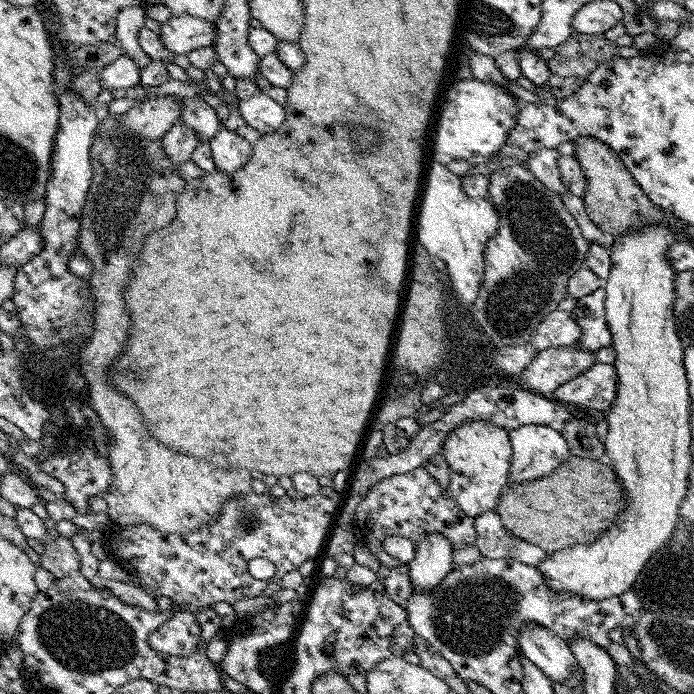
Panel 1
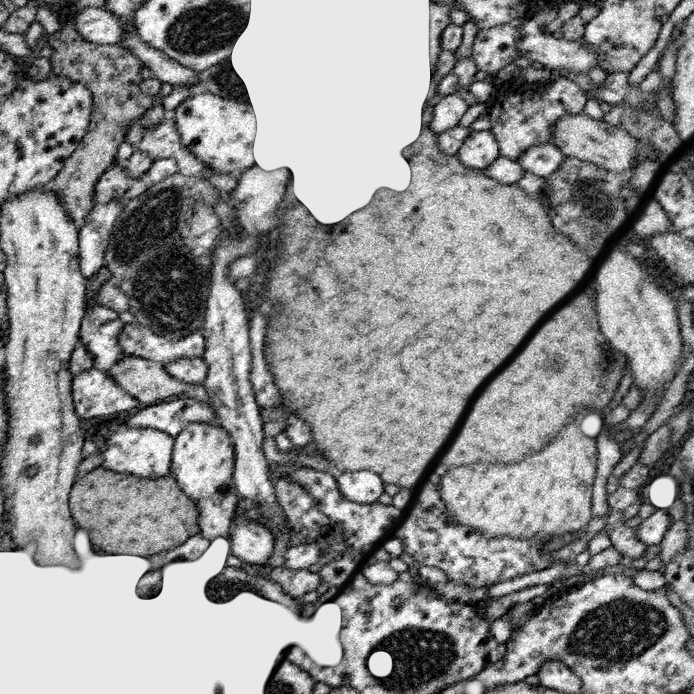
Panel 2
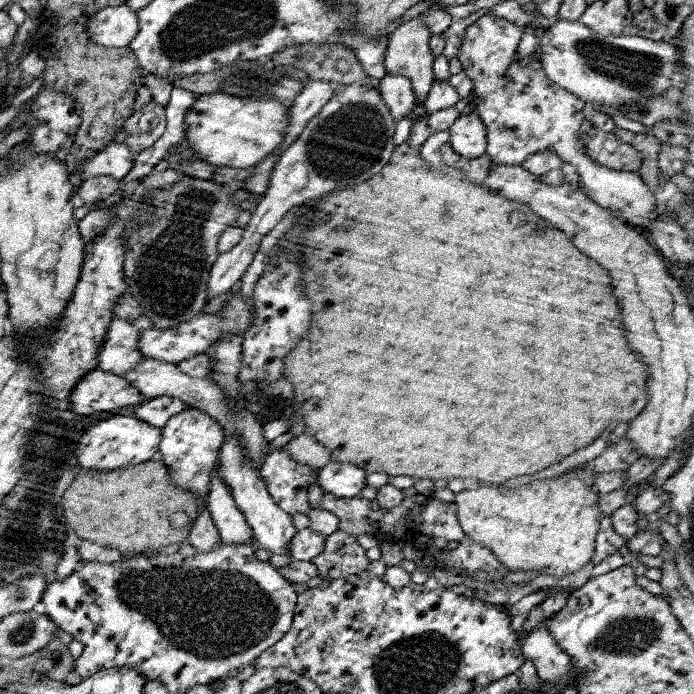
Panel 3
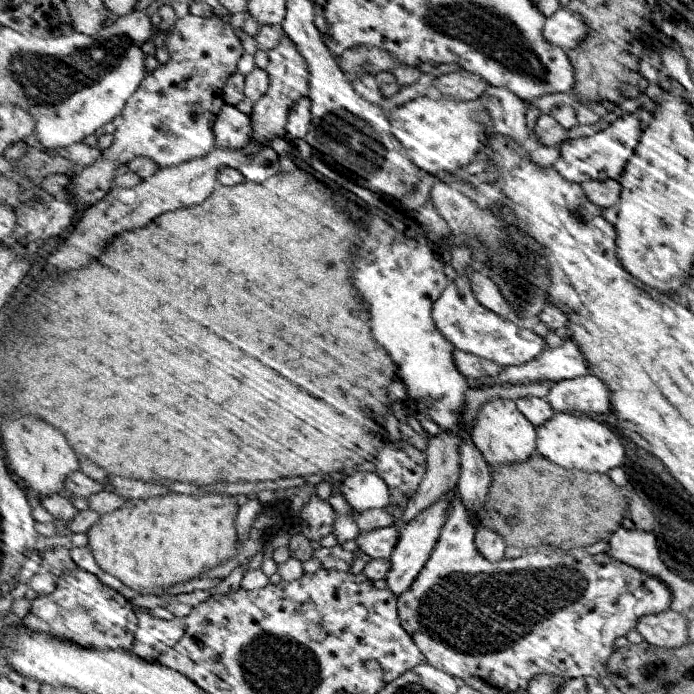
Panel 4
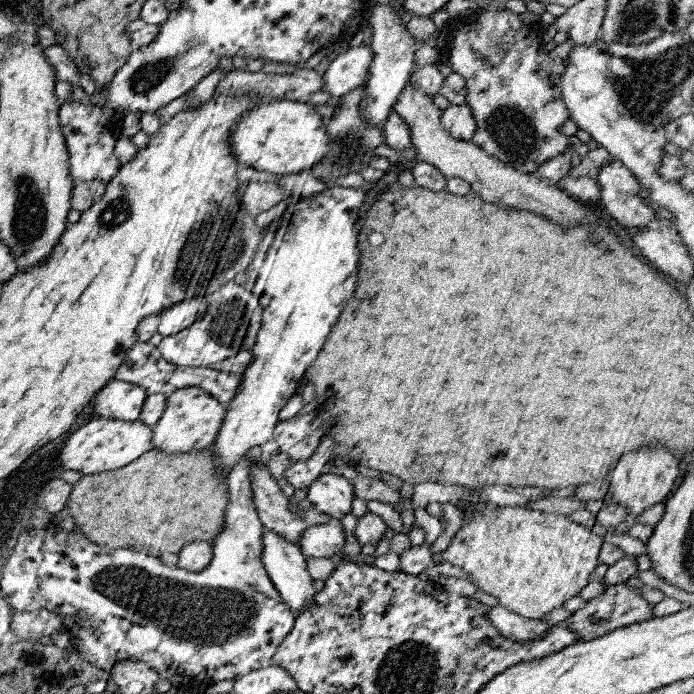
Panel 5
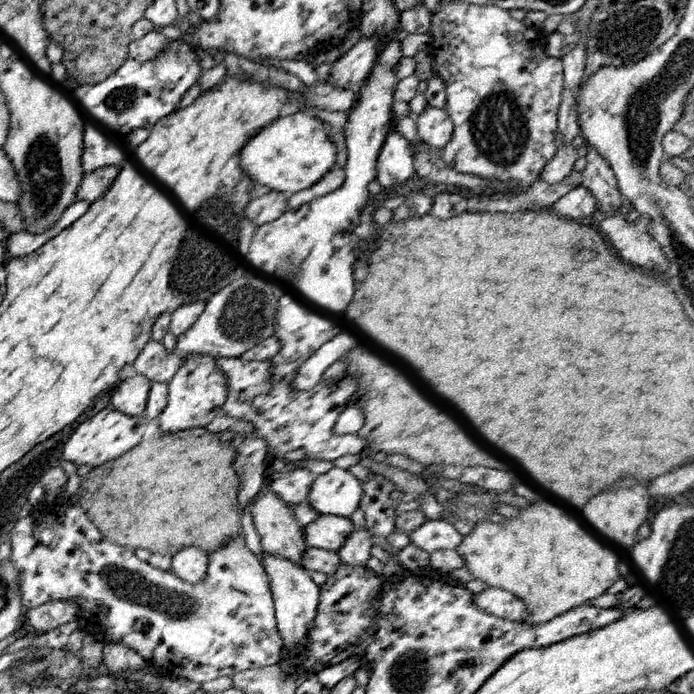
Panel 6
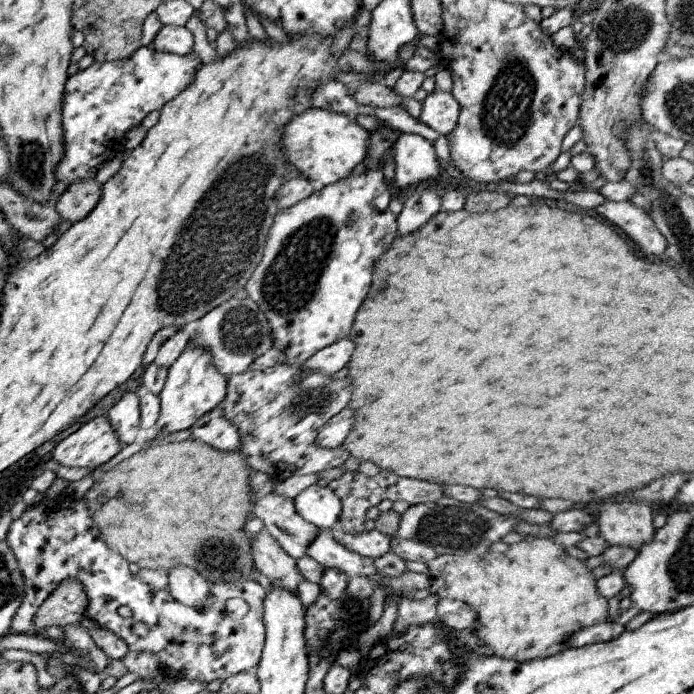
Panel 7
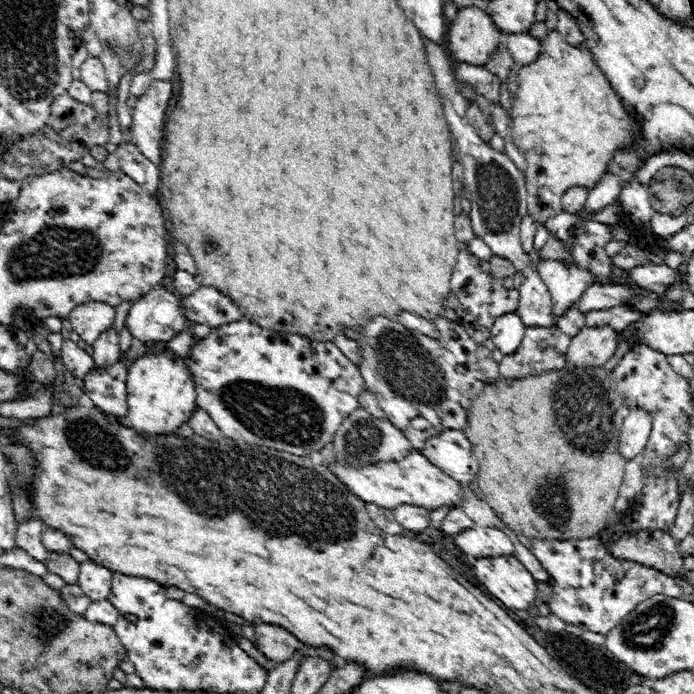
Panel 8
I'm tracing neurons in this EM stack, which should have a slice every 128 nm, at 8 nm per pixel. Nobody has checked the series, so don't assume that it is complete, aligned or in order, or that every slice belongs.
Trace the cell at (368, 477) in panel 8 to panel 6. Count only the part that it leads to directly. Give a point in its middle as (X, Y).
(197, 393)

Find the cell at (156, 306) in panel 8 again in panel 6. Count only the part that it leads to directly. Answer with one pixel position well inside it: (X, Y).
(394, 166)

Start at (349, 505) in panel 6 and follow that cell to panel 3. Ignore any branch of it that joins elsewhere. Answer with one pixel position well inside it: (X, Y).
(343, 480)

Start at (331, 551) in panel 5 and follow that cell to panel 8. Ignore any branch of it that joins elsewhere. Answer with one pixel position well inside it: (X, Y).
(565, 284)

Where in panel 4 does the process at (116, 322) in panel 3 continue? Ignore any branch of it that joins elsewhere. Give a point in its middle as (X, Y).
(561, 360)

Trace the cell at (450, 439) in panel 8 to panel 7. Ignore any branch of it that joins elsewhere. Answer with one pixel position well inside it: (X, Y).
(212, 429)

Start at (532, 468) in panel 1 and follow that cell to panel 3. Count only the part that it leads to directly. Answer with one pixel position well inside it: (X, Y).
(125, 441)

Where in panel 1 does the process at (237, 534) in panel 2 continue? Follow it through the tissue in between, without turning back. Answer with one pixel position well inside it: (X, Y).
(433, 561)

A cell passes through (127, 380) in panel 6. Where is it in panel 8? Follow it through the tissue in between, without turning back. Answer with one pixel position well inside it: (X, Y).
(481, 541)

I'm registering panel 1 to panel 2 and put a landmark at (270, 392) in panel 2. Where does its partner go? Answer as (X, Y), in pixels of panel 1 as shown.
(413, 379)

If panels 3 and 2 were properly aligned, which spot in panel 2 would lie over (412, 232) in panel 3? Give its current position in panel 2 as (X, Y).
(417, 236)

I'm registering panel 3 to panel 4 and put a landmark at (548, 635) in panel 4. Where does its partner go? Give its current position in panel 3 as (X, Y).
(145, 635)

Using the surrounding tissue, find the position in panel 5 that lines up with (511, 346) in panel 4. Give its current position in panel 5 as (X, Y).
(182, 346)

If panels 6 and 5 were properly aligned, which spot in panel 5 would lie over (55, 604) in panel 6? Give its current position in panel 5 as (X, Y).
(51, 609)

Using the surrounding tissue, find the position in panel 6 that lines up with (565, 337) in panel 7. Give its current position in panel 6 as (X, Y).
(554, 349)

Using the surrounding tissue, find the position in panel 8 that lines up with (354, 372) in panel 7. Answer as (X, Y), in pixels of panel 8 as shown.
(369, 334)

